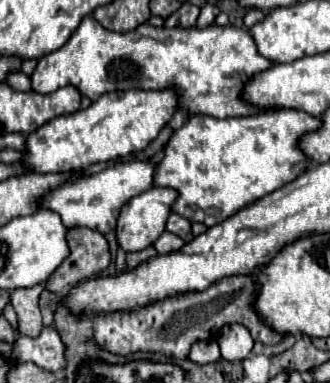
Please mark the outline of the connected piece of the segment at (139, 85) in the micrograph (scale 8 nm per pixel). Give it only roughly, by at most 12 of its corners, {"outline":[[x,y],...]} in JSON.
{"outline":[[85,16],[31,86],[177,92],[227,118],[273,68],[247,28],[105,30]]}

